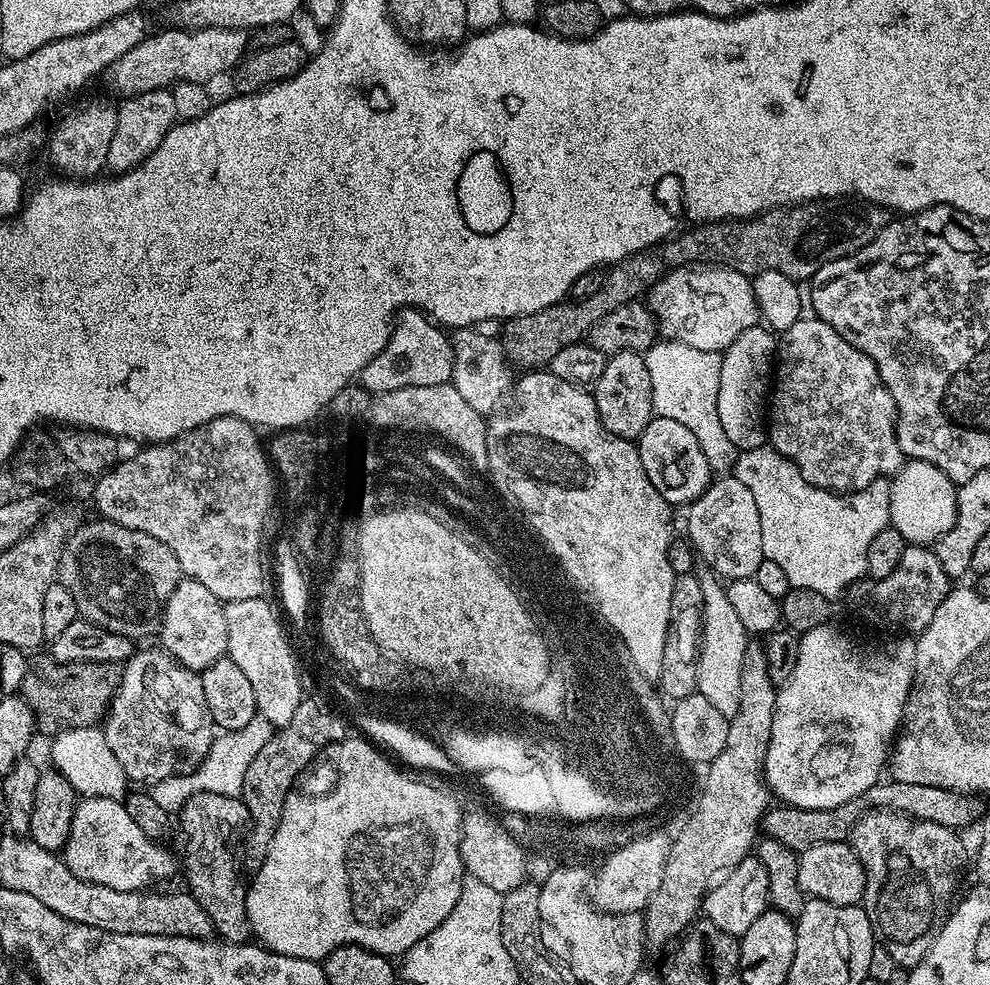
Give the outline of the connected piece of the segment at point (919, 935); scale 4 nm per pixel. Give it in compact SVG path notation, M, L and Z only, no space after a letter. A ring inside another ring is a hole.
M883 810L866 812L852 827L850 843L862 862L864 873L868 876L862 907L870 918L873 929L883 939L885 936L886 939L893 940L893 942L888 941L893 945L908 944L911 940L922 939L928 931L929 933L933 931L940 908L947 909L953 903L956 875L964 868L964 844L960 841L960 836L961 833L957 829L947 828L938 822L915 820L909 816L903 816L900 812Z

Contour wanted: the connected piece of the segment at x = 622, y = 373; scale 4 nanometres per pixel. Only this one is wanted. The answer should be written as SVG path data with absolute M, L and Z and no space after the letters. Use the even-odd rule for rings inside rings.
M619 352L609 356L606 370L602 370L602 378L598 378L591 393L596 400L602 426L608 434L619 440L639 441L642 430L646 430L654 415L650 370L646 370L643 355L638 352Z

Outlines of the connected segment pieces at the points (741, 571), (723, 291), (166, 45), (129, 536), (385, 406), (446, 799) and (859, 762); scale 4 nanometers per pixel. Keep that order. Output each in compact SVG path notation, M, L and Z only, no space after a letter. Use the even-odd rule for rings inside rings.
M724 474L713 479L706 491L687 509L688 512L688 533L695 555L705 560L707 567L715 572L717 577L725 581L747 580L755 577L758 566L764 560L762 550L762 522L758 518L758 505L750 494L747 486L742 486L734 474Z
M711 262L681 266L663 273L648 289L646 303L661 337L694 346L694 350L721 354L738 334L742 334L742 330L757 327L761 319L752 280L738 270Z
M178 28L153 31L134 50L126 50L118 62L109 66L106 79L121 97L159 88L171 89L183 80L207 85L215 76L231 73L249 51L249 33L242 28Z
M101 519L99 523L100 528L73 527L60 552L56 571L58 583L70 590L76 611L83 619L114 634L122 634L133 642L140 642L143 636L148 636L151 632L153 635L159 629L166 602L182 579L180 563L166 542L158 542L158 538L150 538L150 534L123 528L106 519Z
M450 382L438 386L406 386L406 390L377 392L372 397L370 420L399 425L428 424L452 439L453 444L459 444L460 448L464 448L468 456L472 457L477 473L484 474L488 471L488 425L485 417L480 416L478 410L474 410L474 406L470 406L466 398L462 398L462 394L458 394L458 390Z
M345 738L338 744L328 744L324 747L311 765L310 771L303 777L302 787L294 787L290 790L290 794L286 794L286 806L282 806L278 830L266 845L265 852L268 853L265 854L256 877L253 878L252 884L250 880L247 885L244 897L248 921L252 926L252 936L271 952L322 962L334 950L347 944L357 944L366 950L376 952L379 956L400 958L410 950L410 946L414 946L414 942L422 942L426 934L442 926L442 922L450 918L450 910L458 906L458 898L462 894L462 886L466 879L460 853L460 828L464 825L465 813L460 812L459 802L450 793L443 792L432 784L419 784L414 777L399 772L383 756L385 753L375 743L364 738L359 739ZM303 784L305 790L312 796L304 796Z
M831 623L823 624L822 626L818 626L814 630L810 630L809 632L803 633L800 636L800 645L798 646L798 663L794 666L794 674L790 674L790 682L786 682L782 685L782 687L777 691L776 694L776 709L774 710L774 726L770 730L770 746L766 750L766 758L764 759L764 782L768 785L769 793L773 797L776 796L777 801L783 802L789 808L805 808L806 810L830 810L834 806L842 806L842 802L850 802L854 798L858 798L863 794L866 790L870 790L870 786L874 786L881 779L880 771L885 771L886 761L890 756L890 749L894 744L894 737L899 729L900 722L904 718L904 707L906 706L906 702L908 701L908 692L912 689L912 679L914 678L914 674L916 673L916 642L915 639L912 638L900 638L904 640L888 640L885 642L881 648L863 648L862 645L859 644L856 640L851 640L850 637L847 636L844 632L839 632L838 629L832 628L833 625Z

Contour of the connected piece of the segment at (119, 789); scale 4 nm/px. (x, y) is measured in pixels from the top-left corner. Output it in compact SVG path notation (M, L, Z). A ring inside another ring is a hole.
M101 727L68 728L53 737L50 756L55 771L60 772L70 782L73 791L81 797L94 796L114 798L123 801L130 790L130 781L124 769L118 763L118 758L107 745L105 734Z

